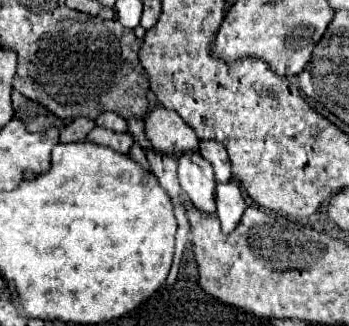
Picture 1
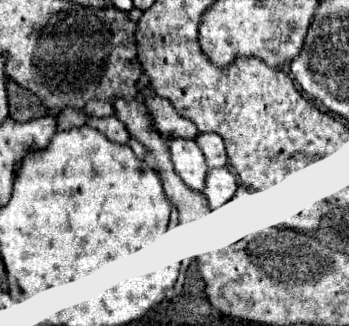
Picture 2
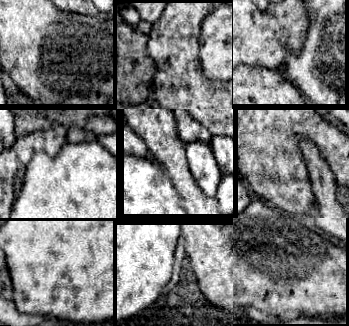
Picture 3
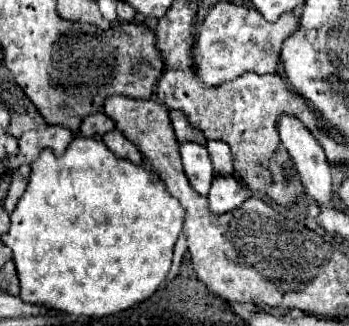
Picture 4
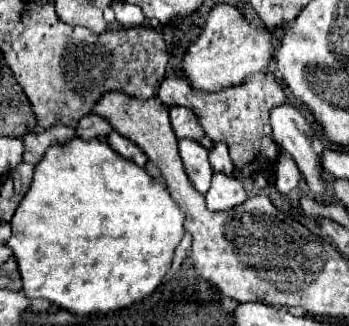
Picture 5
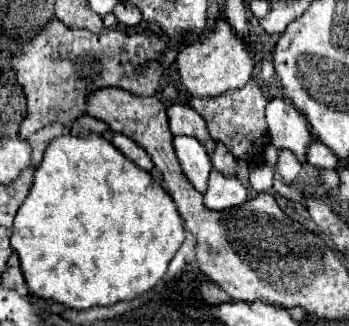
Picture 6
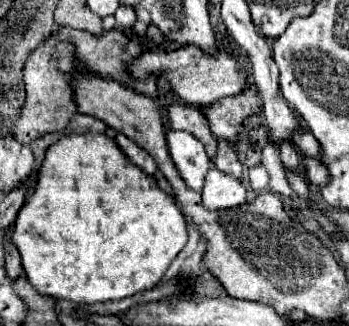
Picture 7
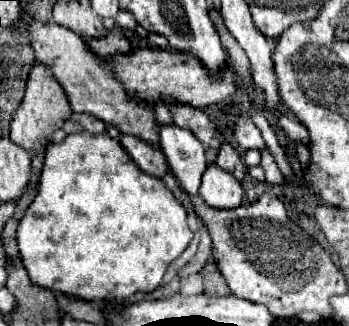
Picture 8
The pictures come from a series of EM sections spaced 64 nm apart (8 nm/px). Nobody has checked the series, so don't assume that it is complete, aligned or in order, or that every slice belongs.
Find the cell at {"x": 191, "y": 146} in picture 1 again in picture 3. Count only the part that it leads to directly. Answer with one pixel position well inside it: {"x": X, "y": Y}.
{"x": 189, "y": 130}

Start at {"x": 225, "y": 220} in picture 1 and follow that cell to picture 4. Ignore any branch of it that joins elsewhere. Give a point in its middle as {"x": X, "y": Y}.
{"x": 227, "y": 194}

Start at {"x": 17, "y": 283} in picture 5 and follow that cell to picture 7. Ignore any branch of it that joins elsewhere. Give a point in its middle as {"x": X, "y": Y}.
{"x": 13, "y": 261}

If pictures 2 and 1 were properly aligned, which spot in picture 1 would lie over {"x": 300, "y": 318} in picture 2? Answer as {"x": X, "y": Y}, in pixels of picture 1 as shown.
{"x": 295, "y": 310}

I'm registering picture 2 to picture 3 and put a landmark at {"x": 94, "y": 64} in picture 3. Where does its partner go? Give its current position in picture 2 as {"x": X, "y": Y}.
{"x": 91, "y": 56}

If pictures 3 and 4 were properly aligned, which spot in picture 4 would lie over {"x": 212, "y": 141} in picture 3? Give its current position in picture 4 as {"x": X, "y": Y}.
{"x": 205, "y": 145}

